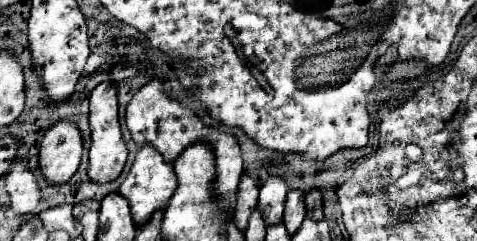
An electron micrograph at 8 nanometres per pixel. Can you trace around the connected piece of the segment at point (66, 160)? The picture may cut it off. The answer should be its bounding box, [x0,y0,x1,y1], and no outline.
[38,121,82,185]

